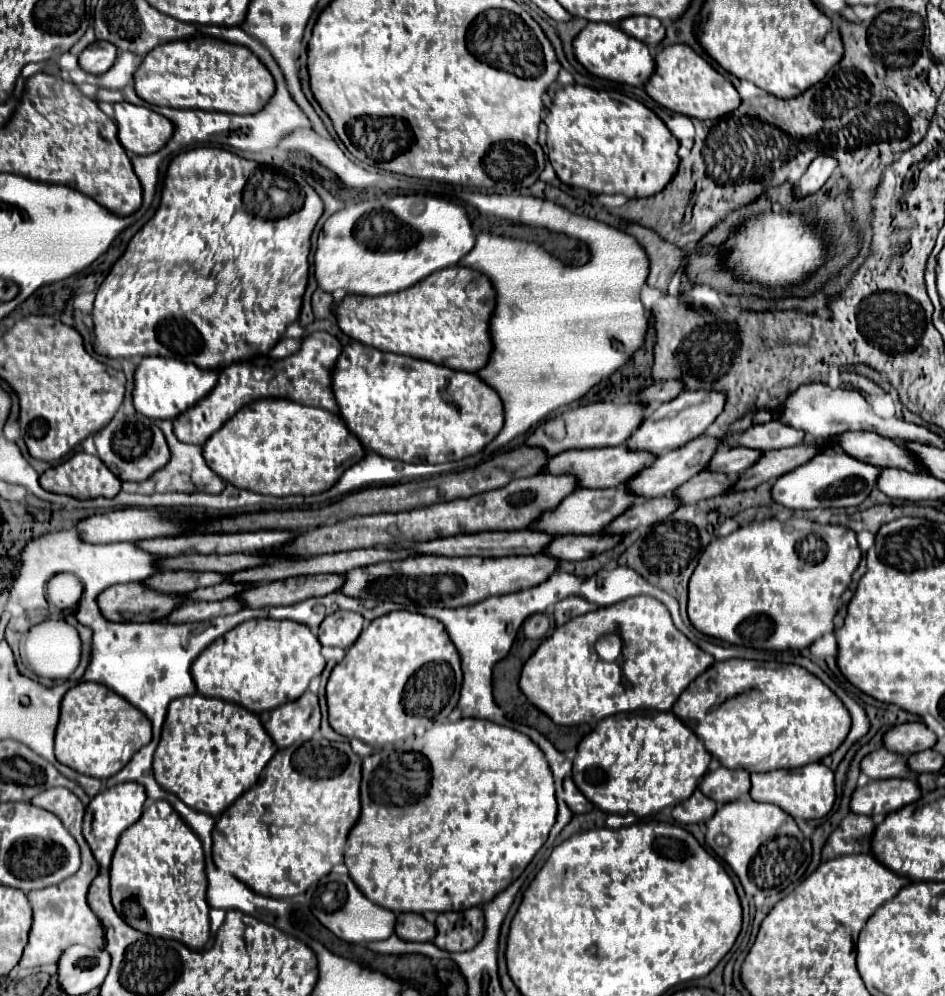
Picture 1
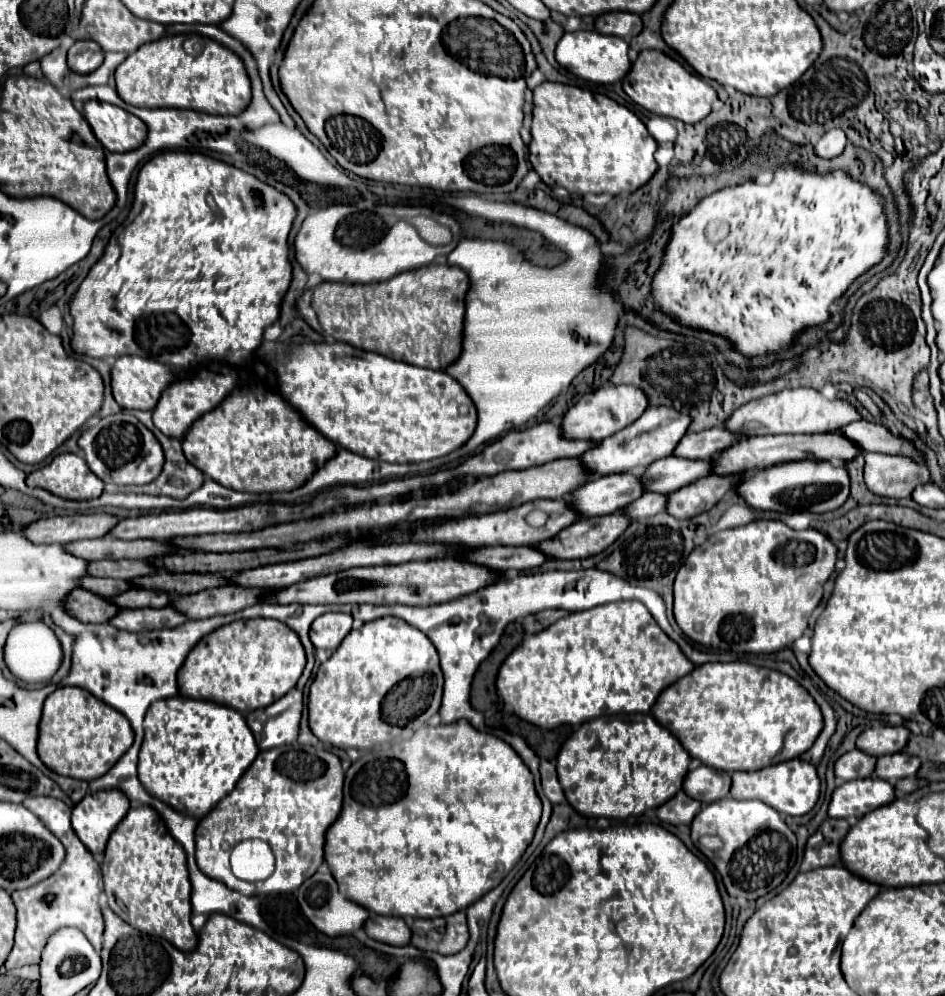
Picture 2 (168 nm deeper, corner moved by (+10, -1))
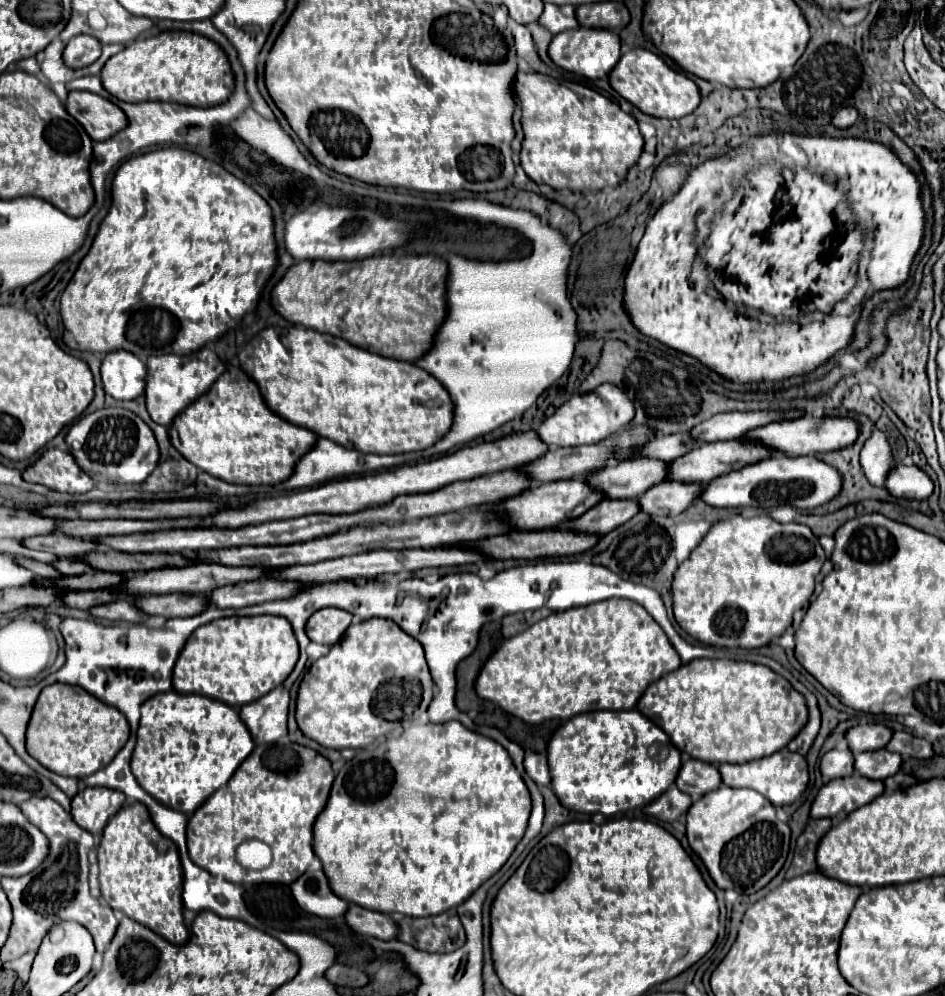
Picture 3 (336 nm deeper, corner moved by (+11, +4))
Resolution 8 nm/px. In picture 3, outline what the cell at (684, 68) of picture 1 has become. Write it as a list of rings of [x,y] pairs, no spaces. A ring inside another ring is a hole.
[[[634,48],[620,58],[620,64],[610,72],[610,84],[622,98],[632,102],[644,114],[656,118],[682,118],[692,114],[702,102],[700,88],[694,80],[672,70],[660,56],[644,48]]]

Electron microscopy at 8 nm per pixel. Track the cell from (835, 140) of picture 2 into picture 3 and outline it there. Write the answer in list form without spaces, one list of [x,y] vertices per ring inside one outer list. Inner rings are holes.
[[[842,108],[836,112],[836,116],[832,118],[832,126],[844,130],[844,128],[850,128],[854,122],[858,120],[858,112],[854,108]]]

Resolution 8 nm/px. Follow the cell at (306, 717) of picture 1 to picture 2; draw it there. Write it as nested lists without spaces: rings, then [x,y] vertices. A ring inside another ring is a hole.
[[[291,689],[285,697],[277,699],[265,709],[255,709],[247,715],[247,725],[257,737],[259,749],[273,749],[297,739],[299,719],[303,709],[303,695]]]

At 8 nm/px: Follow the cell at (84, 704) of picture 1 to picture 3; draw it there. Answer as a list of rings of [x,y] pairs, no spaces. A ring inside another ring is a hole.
[[[56,682],[40,692],[26,730],[26,748],[32,758],[52,772],[86,778],[110,764],[128,742],[128,736],[130,726],[122,712],[100,702],[80,686]]]

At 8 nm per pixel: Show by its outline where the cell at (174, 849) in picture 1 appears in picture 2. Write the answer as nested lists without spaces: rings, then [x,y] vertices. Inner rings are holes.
[[[139,805],[129,809],[107,841],[101,871],[109,907],[125,923],[143,933],[163,937],[177,949],[197,947],[197,933],[191,925],[191,883],[185,851],[169,835],[153,807]]]

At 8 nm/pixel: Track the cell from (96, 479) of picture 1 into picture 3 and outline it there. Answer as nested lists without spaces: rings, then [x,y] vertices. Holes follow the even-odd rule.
[[[58,448],[46,450],[40,460],[22,472],[22,478],[26,482],[44,484],[50,490],[68,494],[84,494],[94,486],[92,478],[80,470],[74,456]]]

